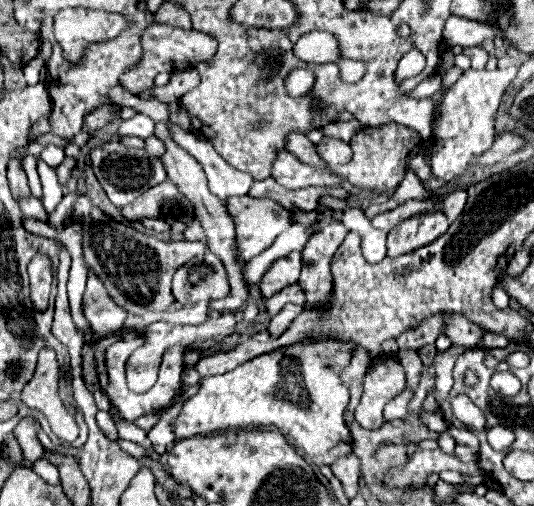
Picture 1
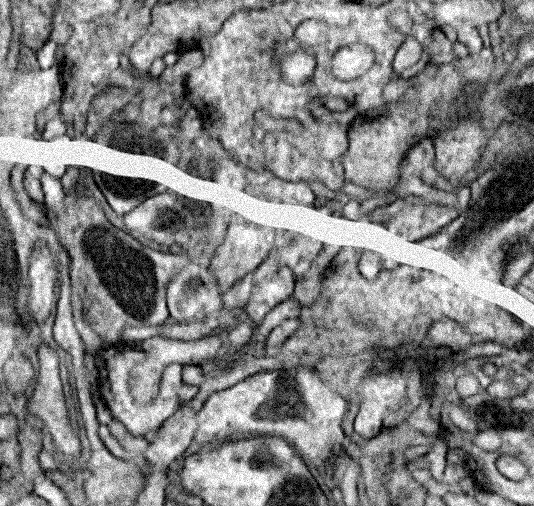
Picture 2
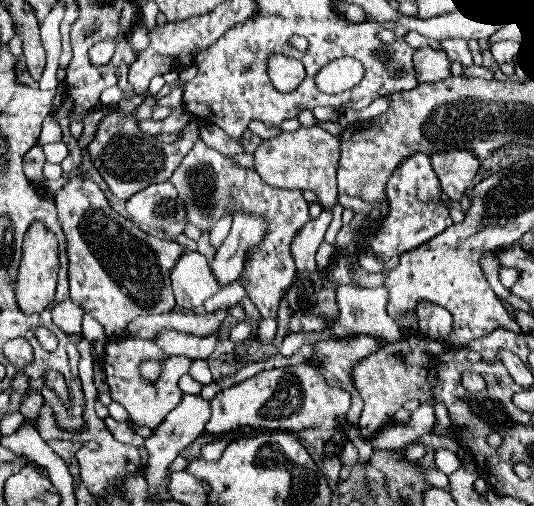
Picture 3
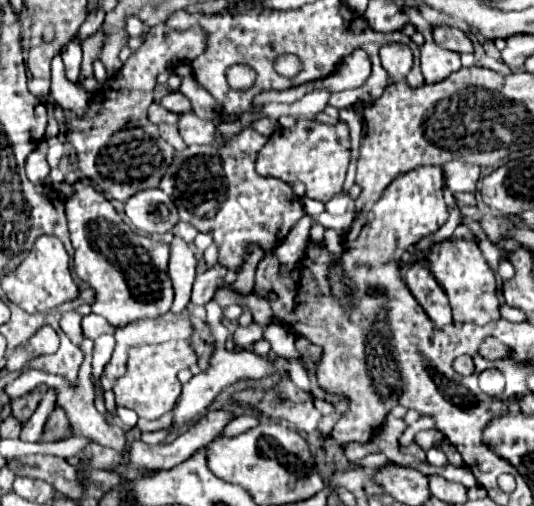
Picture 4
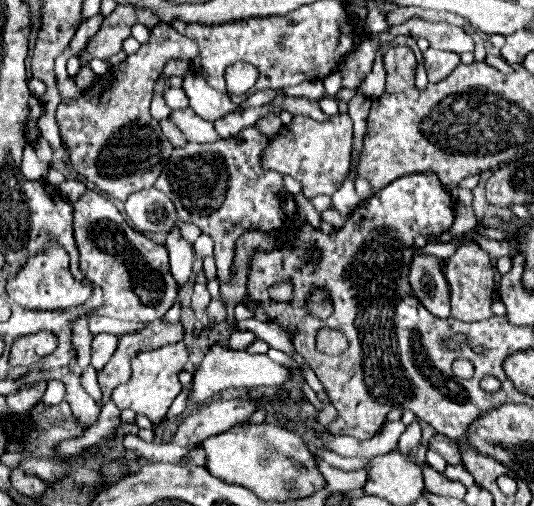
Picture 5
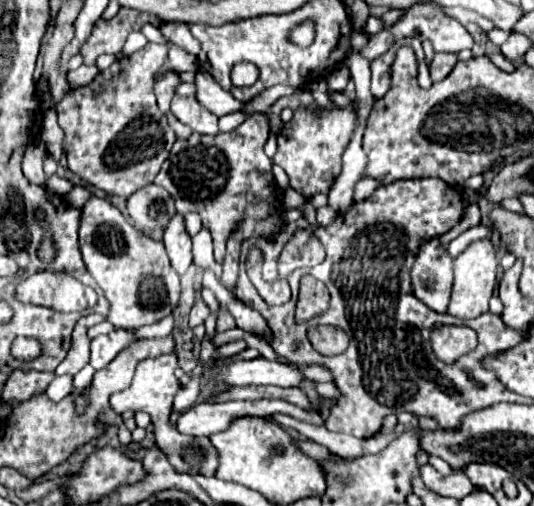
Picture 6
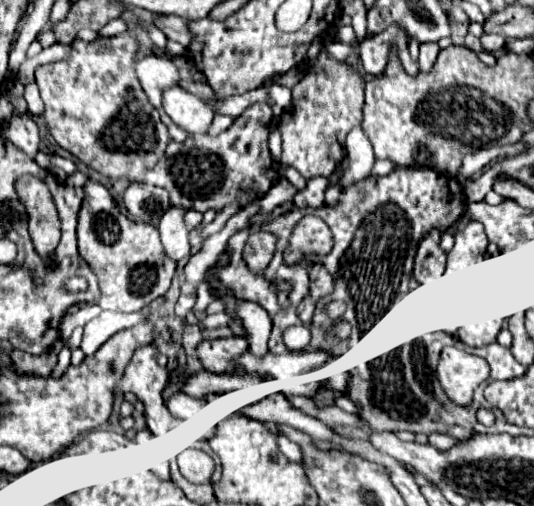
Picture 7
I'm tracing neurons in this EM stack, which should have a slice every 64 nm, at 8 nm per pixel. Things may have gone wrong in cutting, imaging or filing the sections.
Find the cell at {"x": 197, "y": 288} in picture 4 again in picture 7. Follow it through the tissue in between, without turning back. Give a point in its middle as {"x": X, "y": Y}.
{"x": 186, "y": 303}

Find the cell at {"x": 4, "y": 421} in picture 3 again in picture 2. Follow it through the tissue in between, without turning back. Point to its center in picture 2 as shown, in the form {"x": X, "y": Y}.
{"x": 11, "y": 458}

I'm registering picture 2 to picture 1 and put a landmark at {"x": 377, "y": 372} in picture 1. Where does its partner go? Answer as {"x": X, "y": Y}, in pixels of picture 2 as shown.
{"x": 375, "y": 382}

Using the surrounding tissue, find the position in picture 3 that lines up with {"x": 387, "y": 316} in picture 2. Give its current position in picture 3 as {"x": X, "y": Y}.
{"x": 388, "y": 310}

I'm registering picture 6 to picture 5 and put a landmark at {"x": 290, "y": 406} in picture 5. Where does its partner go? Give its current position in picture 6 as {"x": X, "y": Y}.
{"x": 290, "y": 407}

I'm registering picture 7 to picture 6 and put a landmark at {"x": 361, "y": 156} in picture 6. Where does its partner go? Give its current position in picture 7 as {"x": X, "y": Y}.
{"x": 362, "y": 139}

